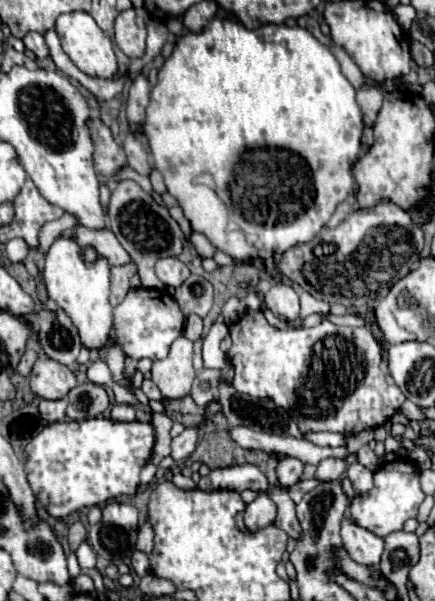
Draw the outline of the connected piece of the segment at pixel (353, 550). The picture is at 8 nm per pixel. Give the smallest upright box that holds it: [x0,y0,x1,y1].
[341,518,385,566]

